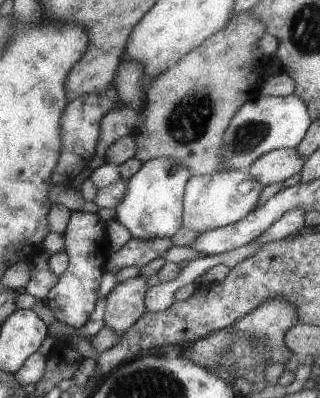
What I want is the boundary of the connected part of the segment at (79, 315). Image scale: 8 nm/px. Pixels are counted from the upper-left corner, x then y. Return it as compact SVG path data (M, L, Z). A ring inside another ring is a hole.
M77 210L71 215L69 225L65 229L65 247L70 257L67 271L61 276L59 285L47 295L44 303L52 310L54 317L74 328L81 327L93 311L93 303L97 297L97 287L102 282L105 269L105 253L109 253L105 223L101 222L96 213Z

